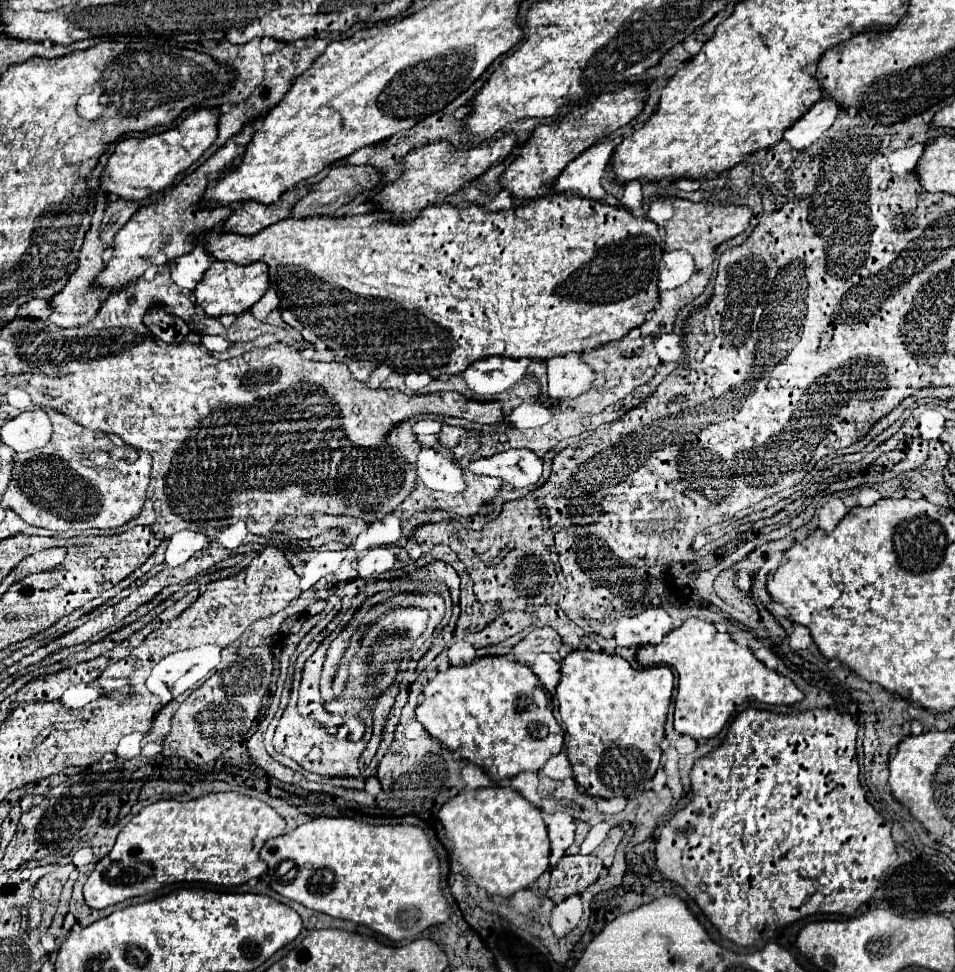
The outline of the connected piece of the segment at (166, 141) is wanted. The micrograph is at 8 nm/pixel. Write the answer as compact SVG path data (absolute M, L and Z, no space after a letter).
M200 109L188 115L182 125L168 129L158 135L150 137L128 137L122 139L114 153L110 155L102 177L100 187L104 193L114 193L118 199L124 201L140 201L146 199L166 187L170 187L180 173L184 173L200 155L216 141L216 125L218 117L212 111Z

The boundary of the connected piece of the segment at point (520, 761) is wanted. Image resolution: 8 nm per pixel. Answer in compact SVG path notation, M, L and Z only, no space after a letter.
M480 657L468 665L450 667L448 671L438 673L424 687L424 703L416 707L416 719L432 737L448 749L460 751L462 759L482 767L482 771L496 783L522 771L538 773L564 745L564 731L554 719L550 693L526 665L508 661L506 657Z

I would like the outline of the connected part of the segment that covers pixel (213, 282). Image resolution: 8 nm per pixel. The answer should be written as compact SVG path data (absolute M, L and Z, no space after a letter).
M214 261L202 281L196 285L196 305L200 305L208 317L220 317L226 313L240 315L248 311L268 289L268 267L266 263L250 263L250 265L234 265L226 261Z

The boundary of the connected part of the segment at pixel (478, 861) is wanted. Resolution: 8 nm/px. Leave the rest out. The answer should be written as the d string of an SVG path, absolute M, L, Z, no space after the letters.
M493 785L460 791L440 807L438 819L444 825L446 837L454 843L466 875L490 895L510 897L530 887L548 869L550 843L540 809L512 787Z

